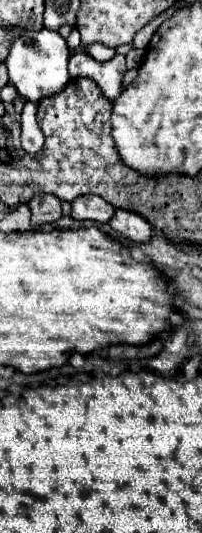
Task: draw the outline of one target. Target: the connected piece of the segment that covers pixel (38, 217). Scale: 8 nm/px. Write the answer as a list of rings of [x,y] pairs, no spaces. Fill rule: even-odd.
[[[47,193],[33,197],[33,201],[29,201],[29,209],[31,209],[31,221],[35,229],[61,219],[61,201]]]

